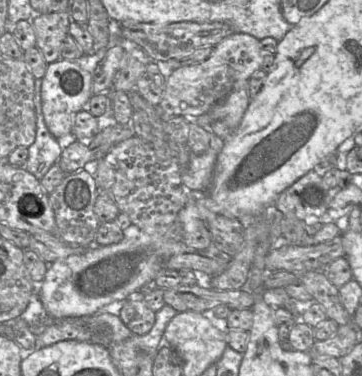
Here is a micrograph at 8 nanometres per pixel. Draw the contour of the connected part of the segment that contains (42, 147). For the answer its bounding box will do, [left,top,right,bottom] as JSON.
[21,78,61,180]

